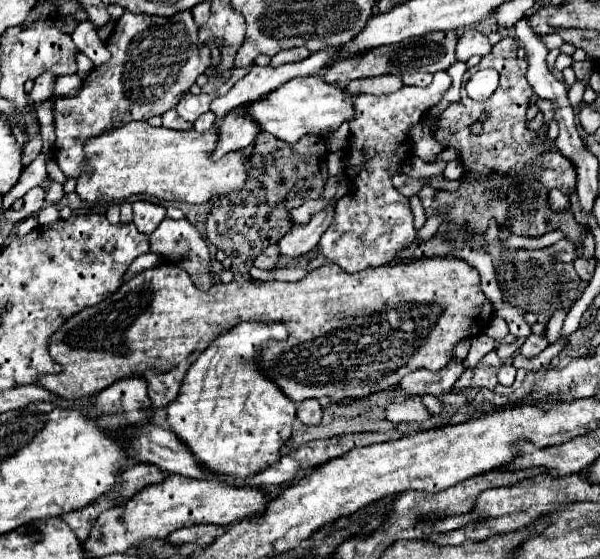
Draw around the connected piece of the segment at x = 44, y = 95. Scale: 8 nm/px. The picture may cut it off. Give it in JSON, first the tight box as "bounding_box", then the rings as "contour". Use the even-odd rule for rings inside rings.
{"bounding_box":[31,72,57,102],"contour":[[[43,72],[43,74],[41,74],[41,76],[35,80],[35,86],[33,86],[33,92],[31,92],[33,102],[49,100],[49,98],[53,96],[55,78],[57,78],[57,74],[53,74],[53,72]]]}

